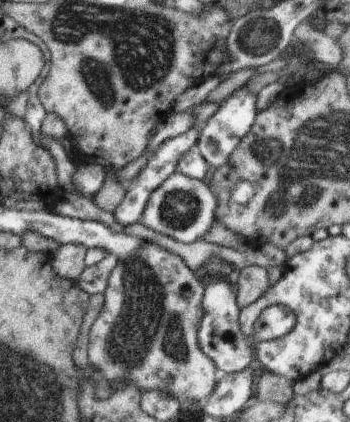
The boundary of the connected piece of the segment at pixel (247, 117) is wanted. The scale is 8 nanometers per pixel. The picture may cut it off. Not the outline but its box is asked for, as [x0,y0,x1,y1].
[195,88,255,167]

